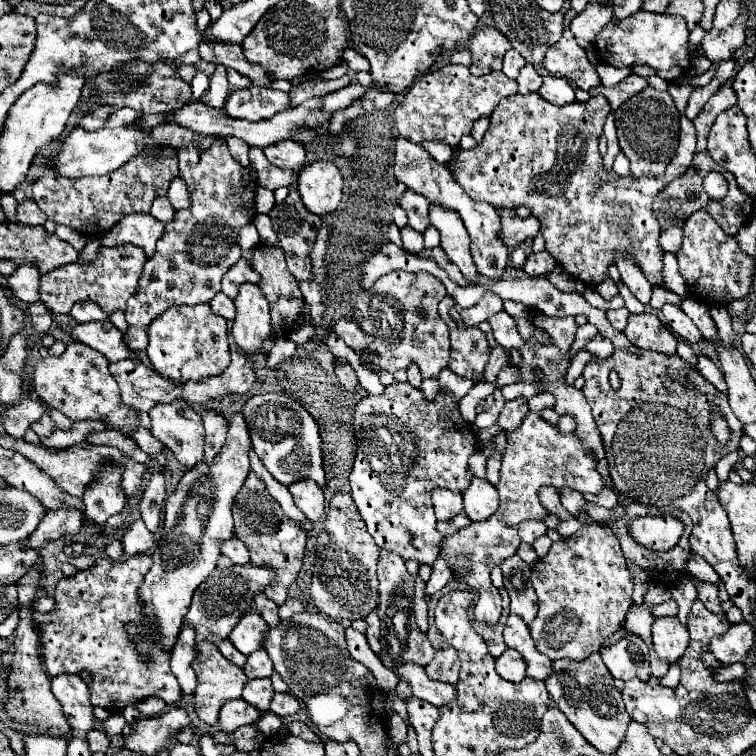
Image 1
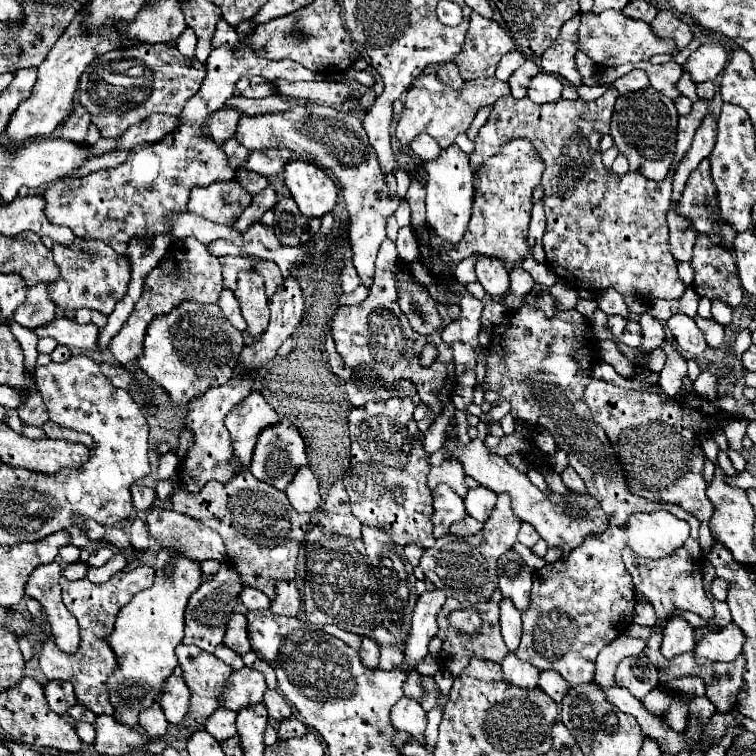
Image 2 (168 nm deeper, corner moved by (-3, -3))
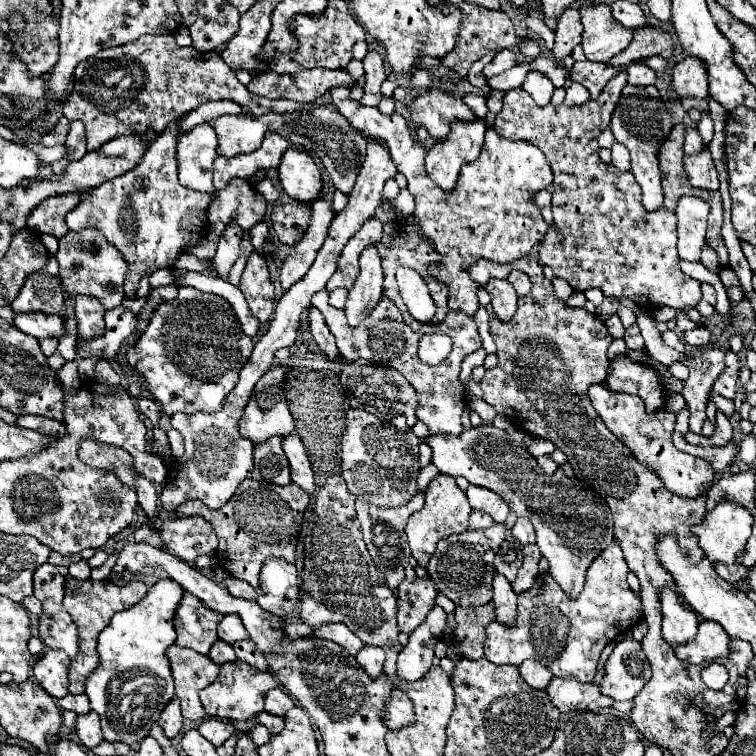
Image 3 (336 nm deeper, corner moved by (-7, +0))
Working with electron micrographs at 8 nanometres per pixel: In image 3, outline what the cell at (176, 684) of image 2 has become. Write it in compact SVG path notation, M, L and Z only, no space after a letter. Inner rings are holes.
M173 696L171 702L167 704L167 708L161 712L161 718L159 718L159 724L165 732L165 736L173 738L179 734L181 726L183 726L183 714L181 714L181 708L179 708L179 698Z

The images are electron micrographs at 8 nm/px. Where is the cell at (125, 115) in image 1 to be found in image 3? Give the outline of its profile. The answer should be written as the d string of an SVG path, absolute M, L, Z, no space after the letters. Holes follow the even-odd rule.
M71 122L71 132L67 136L67 148L69 148L69 158L79 160L87 152L87 138L85 138L85 128L83 122Z

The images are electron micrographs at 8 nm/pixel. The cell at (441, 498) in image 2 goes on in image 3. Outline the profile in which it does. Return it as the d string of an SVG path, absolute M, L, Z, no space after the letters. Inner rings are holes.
M439 474L435 476L429 486L427 486L427 496L425 496L425 506L409 516L409 522L405 526L405 534L407 534L407 542L411 548L413 558L417 560L419 566L427 566L431 554L435 552L435 546L441 538L449 538L451 534L459 534L463 530L467 530L467 520L471 514L471 506L467 502L465 492L455 484L455 478L447 476L447 474Z

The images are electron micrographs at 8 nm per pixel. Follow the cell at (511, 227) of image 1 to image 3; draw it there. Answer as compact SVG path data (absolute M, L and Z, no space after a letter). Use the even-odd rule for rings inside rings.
M331 88L331 104L349 118L349 122L367 136L385 138L391 146L391 158L395 168L407 178L407 190L415 196L415 220L421 224L421 236L431 240L439 254L439 264L429 266L429 274L449 288L449 308L463 310L473 316L479 308L477 288L467 274L469 266L479 258L493 262L513 262L527 256L531 248L541 242L547 232L547 224L541 216L541 208L533 202L533 194L553 184L553 172L547 158L535 144L525 140L507 140L497 136L493 128L485 132L481 154L475 162L465 164L461 178L453 194L443 194L437 184L429 180L423 160L425 148L413 138L405 118L401 114L385 116L377 108L363 106L351 98L351 88Z

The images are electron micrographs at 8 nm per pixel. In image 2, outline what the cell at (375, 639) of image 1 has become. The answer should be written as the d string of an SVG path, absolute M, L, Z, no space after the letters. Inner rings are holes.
M363 639L363 641L361 641L359 657L361 657L363 667L367 667L367 669L377 669L377 663L379 663L379 645L377 645L377 641L373 641L373 639Z

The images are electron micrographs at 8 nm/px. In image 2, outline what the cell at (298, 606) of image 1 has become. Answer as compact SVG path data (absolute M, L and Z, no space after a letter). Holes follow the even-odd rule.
M275 581L275 599L269 605L275 615L295 617L299 611L299 591L295 581Z

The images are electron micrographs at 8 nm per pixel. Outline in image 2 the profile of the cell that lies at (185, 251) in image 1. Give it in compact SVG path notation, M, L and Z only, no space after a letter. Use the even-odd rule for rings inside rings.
M185 239L185 245L181 249L171 249L169 255L165 255L159 265L147 275L143 295L135 303L135 309L119 335L115 335L109 343L109 349L113 357L119 363L131 363L143 353L143 337L147 331L147 325L163 313L169 313L179 301L195 299L199 303L217 303L219 293L223 289L221 279L221 263L217 257L209 255L207 245L199 243L197 239Z

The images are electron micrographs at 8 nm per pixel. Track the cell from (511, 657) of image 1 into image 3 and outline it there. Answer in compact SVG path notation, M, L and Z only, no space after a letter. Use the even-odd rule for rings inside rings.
M527 660L519 666L519 672L523 676L523 680L531 686L531 688L537 688L537 690L545 690L549 680L553 678L551 676L551 670L545 668L543 664L535 662L535 660Z

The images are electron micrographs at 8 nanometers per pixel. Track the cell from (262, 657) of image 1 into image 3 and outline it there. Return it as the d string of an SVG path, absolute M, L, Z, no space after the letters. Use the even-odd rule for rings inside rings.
M237 660L233 664L221 664L219 676L215 678L213 684L209 684L207 688L203 688L199 692L199 698L203 700L203 708L207 710L209 716L223 718L223 720L233 720L233 722L241 722L241 720L251 720L259 712L263 712L265 694L271 688L275 688L275 686L279 686L279 682L275 680L273 674L259 672L253 666Z

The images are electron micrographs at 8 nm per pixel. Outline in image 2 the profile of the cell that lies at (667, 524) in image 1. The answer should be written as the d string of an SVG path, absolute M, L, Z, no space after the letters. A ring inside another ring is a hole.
M667 511L639 513L629 519L629 525L625 528L609 525L603 535L587 537L581 547L571 551L567 561L555 561L551 565L545 565L543 569L533 571L531 603L529 603L529 609L521 613L523 637L521 637L521 645L515 651L515 655L521 661L527 661L541 671L545 671L545 669L557 671L573 687L581 685L581 683L589 683L593 679L597 653L605 645L609 645L613 639L617 639L621 633L625 633L627 627L633 623L635 587L633 587L631 575L627 573L627 569L623 565L622 549L631 547L637 555L659 559L663 555L671 555L671 551L675 547L681 547L687 541L687 537L689 537L687 521L681 521Z

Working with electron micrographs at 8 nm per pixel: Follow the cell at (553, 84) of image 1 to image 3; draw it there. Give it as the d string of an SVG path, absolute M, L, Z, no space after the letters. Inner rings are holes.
M529 72L527 78L525 78L525 82L521 84L521 88L525 92L529 92L539 106L549 104L551 96L555 92L555 86L551 84L551 80L547 76L543 76L541 72Z

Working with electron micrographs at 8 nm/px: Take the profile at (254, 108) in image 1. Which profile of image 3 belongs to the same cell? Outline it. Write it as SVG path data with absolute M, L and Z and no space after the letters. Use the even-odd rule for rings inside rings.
M199 124L195 126L193 130L185 132L181 138L179 138L179 144L177 144L177 158L179 158L179 182L187 188L193 188L193 190L201 190L201 192L215 192L213 188L213 162L215 158L219 156L215 152L217 148L217 136L215 136L215 130L211 128L211 124Z

